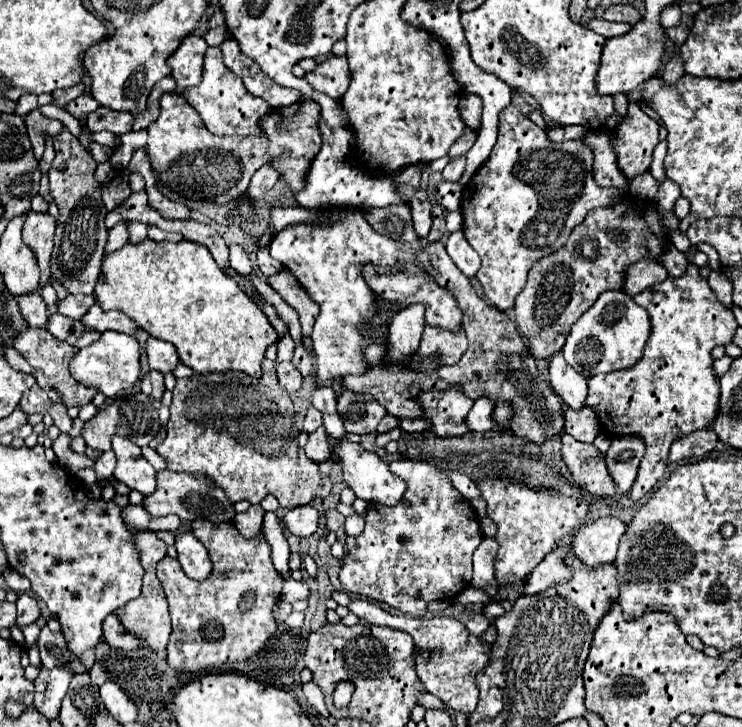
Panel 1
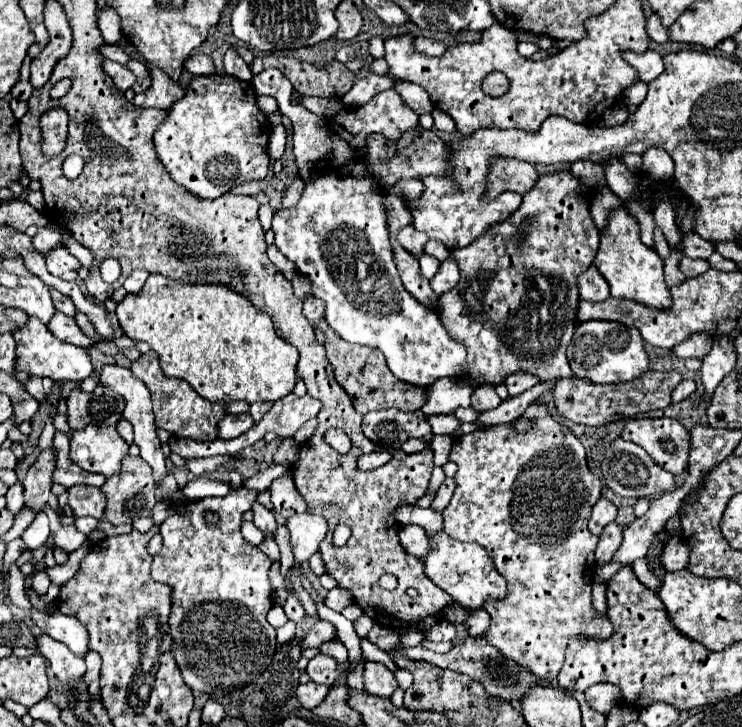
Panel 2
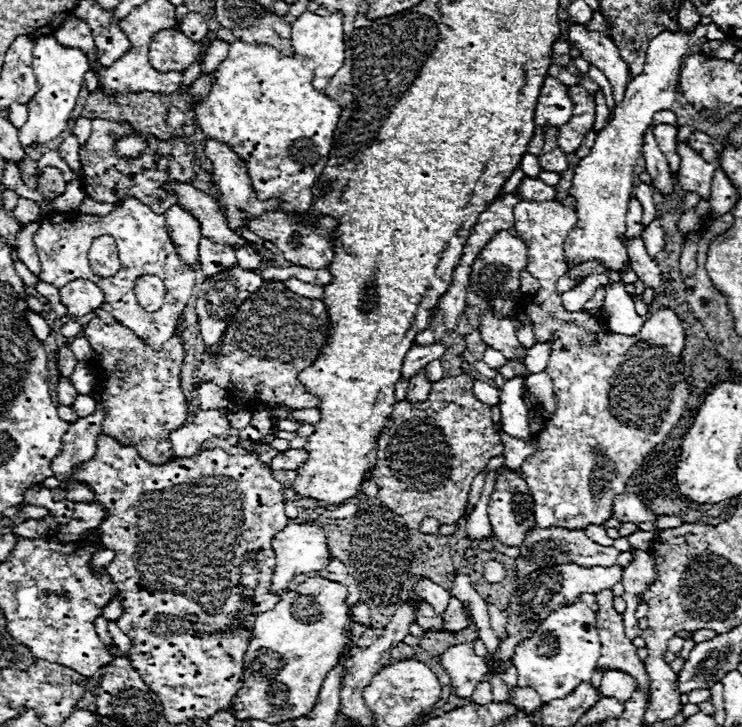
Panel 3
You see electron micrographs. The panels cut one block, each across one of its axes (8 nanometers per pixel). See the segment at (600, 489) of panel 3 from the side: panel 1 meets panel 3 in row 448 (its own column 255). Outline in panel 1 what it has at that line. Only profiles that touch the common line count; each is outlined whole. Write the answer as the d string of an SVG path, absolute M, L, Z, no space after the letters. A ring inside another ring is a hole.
M194 520L192 534L208 550L214 564L212 574L202 582L190 580L172 558L160 560L156 574L170 602L172 616L166 660L174 670L198 674L218 670L222 664L248 660L266 644L276 632L272 608L282 594L284 580L272 564L272 550L262 534L246 540L234 524L214 524L210 520Z

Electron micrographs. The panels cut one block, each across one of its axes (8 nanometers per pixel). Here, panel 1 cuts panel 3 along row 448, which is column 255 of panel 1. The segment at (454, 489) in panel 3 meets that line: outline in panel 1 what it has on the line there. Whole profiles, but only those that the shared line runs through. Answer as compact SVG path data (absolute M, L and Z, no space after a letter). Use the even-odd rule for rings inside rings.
M264 358L262 378L228 370L222 374L194 374L192 378L178 380L170 406L168 436L156 450L166 456L168 470L204 472L228 494L232 502L250 500L252 504L258 504L266 494L274 494L282 508L296 508L310 504L314 498L326 498L332 488L332 480L322 476L318 464L308 460L304 450L298 446L298 436L300 430L294 424L292 400L278 384L276 364Z

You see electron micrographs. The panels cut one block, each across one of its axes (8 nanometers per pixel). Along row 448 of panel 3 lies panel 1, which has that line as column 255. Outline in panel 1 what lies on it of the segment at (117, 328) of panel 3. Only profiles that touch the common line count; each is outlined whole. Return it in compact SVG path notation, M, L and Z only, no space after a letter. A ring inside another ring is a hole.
M176 92L164 94L160 98L160 106L162 106L160 118L148 126L146 154L150 156L152 170L160 178L162 186L178 192L180 196L184 196L188 200L208 200L208 202L216 202L216 204L228 204L228 202L236 200L238 196L242 196L246 192L254 172L260 166L270 164L270 162L284 176L288 186L294 192L300 192L300 188L304 188L304 172L308 170L308 164L312 164L312 156L316 156L316 152L320 150L320 144L322 144L320 128L318 128L320 106L312 104L312 100L300 100L300 102L286 106L286 108L272 110L270 114L266 114L262 118L262 124L264 124L262 138L258 138L258 136L248 136L248 138L214 136L212 132L206 130L204 122L200 120L200 114Z

